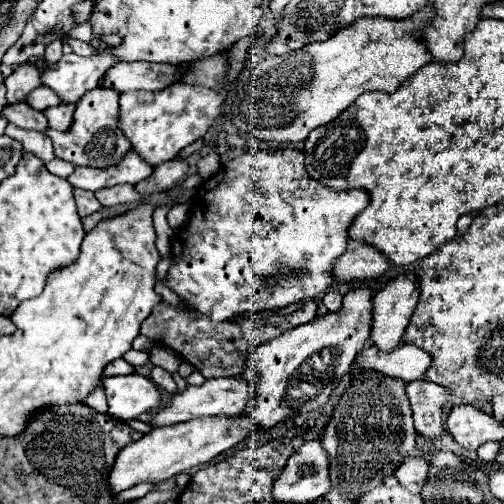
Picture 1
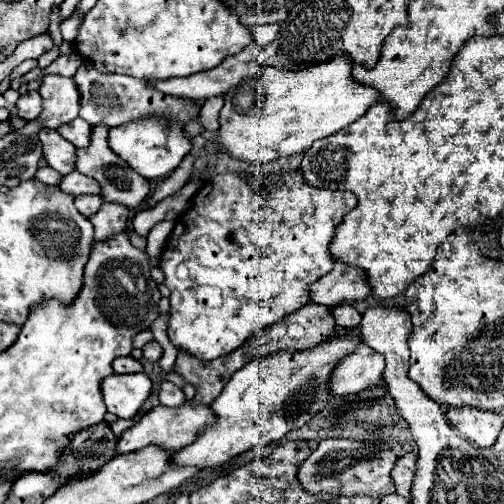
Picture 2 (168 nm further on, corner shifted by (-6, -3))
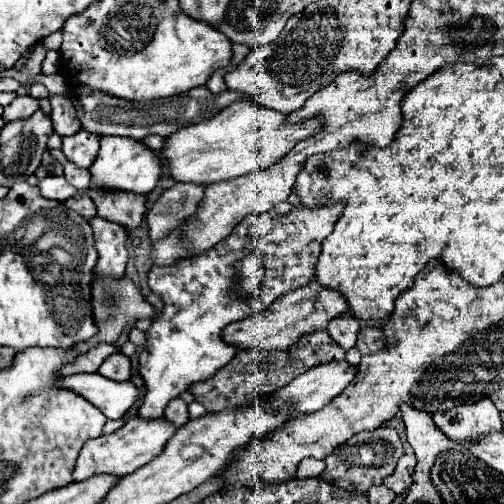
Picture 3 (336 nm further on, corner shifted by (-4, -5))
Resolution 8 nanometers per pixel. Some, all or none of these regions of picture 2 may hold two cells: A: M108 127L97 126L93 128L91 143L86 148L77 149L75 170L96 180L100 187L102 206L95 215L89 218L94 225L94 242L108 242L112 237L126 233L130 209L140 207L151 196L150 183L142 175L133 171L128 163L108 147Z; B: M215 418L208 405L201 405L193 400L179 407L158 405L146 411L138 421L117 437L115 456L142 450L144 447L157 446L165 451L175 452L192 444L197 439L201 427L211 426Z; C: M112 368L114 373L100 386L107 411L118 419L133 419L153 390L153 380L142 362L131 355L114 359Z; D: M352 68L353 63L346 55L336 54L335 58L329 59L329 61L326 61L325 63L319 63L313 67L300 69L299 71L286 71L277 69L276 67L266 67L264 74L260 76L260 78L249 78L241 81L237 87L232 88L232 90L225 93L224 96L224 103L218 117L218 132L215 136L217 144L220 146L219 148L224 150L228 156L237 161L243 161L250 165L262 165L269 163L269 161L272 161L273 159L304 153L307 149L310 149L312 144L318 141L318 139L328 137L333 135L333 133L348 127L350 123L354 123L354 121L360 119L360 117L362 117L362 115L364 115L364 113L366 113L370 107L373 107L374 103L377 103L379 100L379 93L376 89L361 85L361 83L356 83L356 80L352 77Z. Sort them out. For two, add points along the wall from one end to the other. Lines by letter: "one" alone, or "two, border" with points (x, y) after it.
A: two, border (103, 202), (118, 202), (128, 210)
B: one
C: two, border (144, 371), (129, 373), (114, 373)
D: one

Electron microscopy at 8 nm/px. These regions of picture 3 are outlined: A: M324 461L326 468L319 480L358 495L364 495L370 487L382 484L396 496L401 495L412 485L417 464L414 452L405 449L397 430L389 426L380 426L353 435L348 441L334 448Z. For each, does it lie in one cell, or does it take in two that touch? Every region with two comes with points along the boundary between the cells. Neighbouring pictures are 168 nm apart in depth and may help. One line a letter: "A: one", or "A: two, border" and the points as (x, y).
A: two, border (406, 450), (397, 460), (393, 471), (382, 481), (383, 483)

